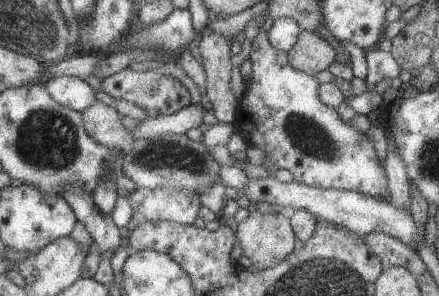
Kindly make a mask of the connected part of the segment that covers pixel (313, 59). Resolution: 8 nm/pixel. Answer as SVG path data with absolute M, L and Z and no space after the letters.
M300 30L295 45L286 51L286 56L293 69L315 76L331 65L335 50L319 34Z

